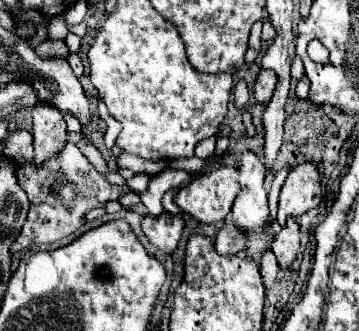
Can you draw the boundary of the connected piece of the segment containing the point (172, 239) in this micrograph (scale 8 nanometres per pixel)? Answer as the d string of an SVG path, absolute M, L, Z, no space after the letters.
M161 213L159 217L145 215L143 217L143 233L145 237L163 253L173 253L179 245L181 231L185 227L185 221L181 217L173 217L169 213Z

